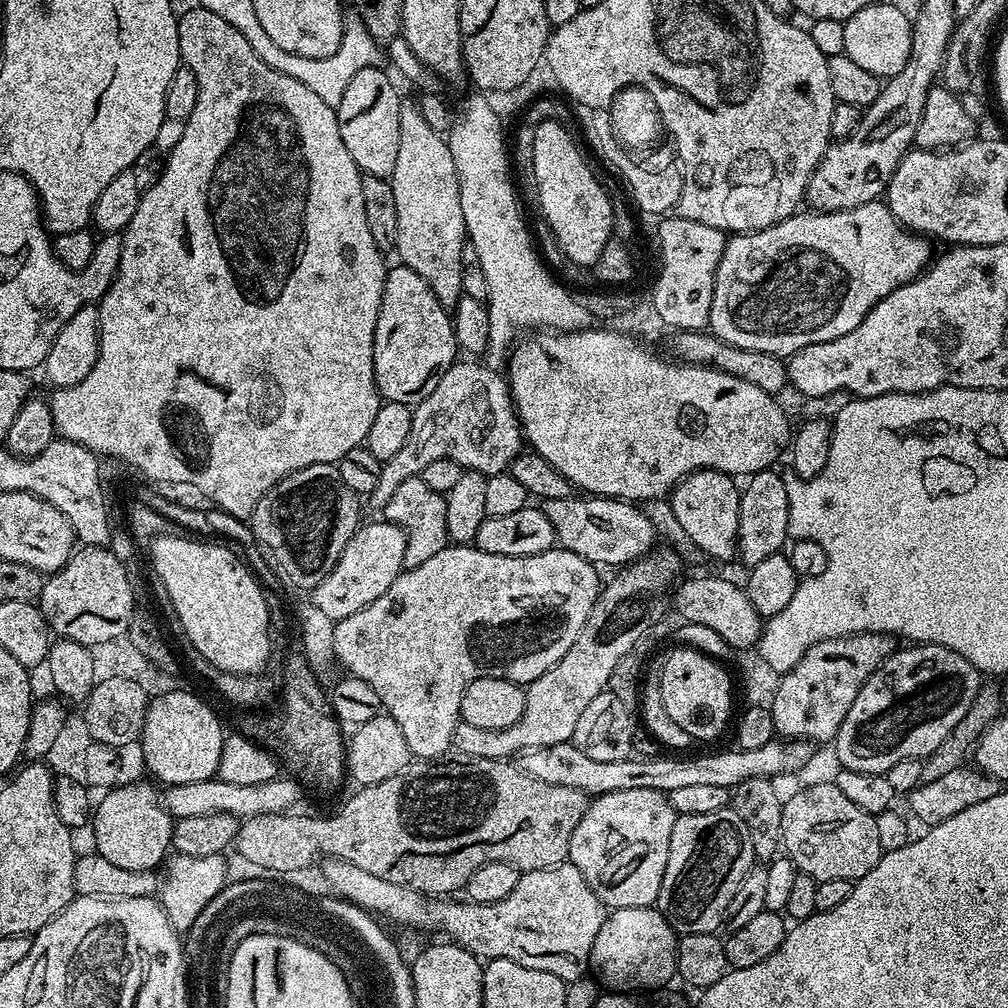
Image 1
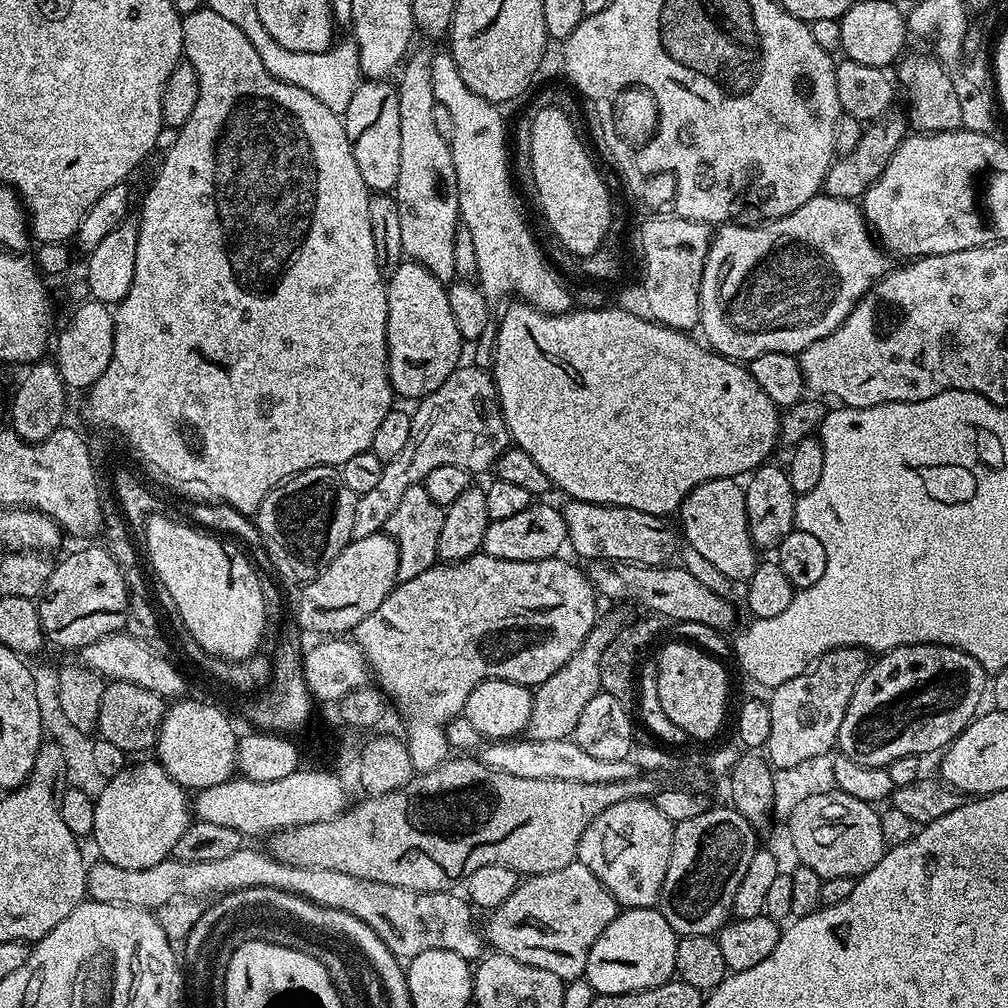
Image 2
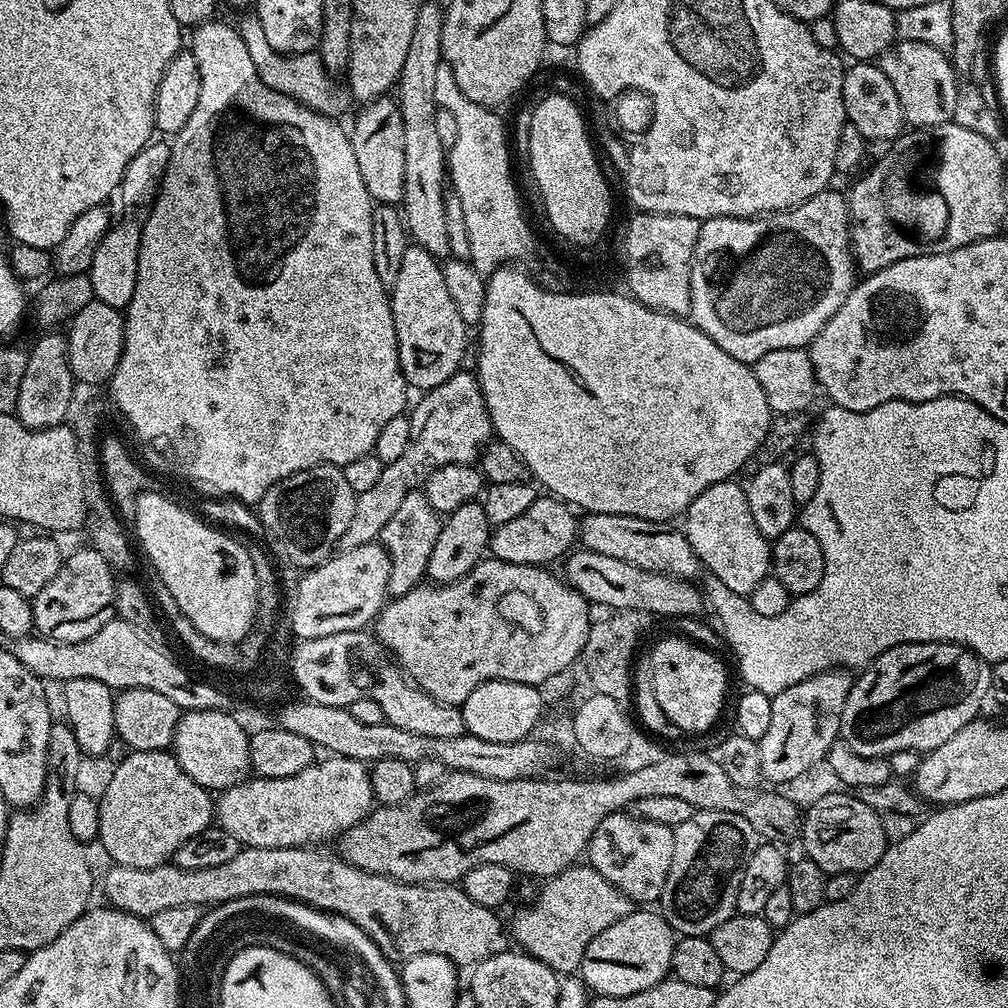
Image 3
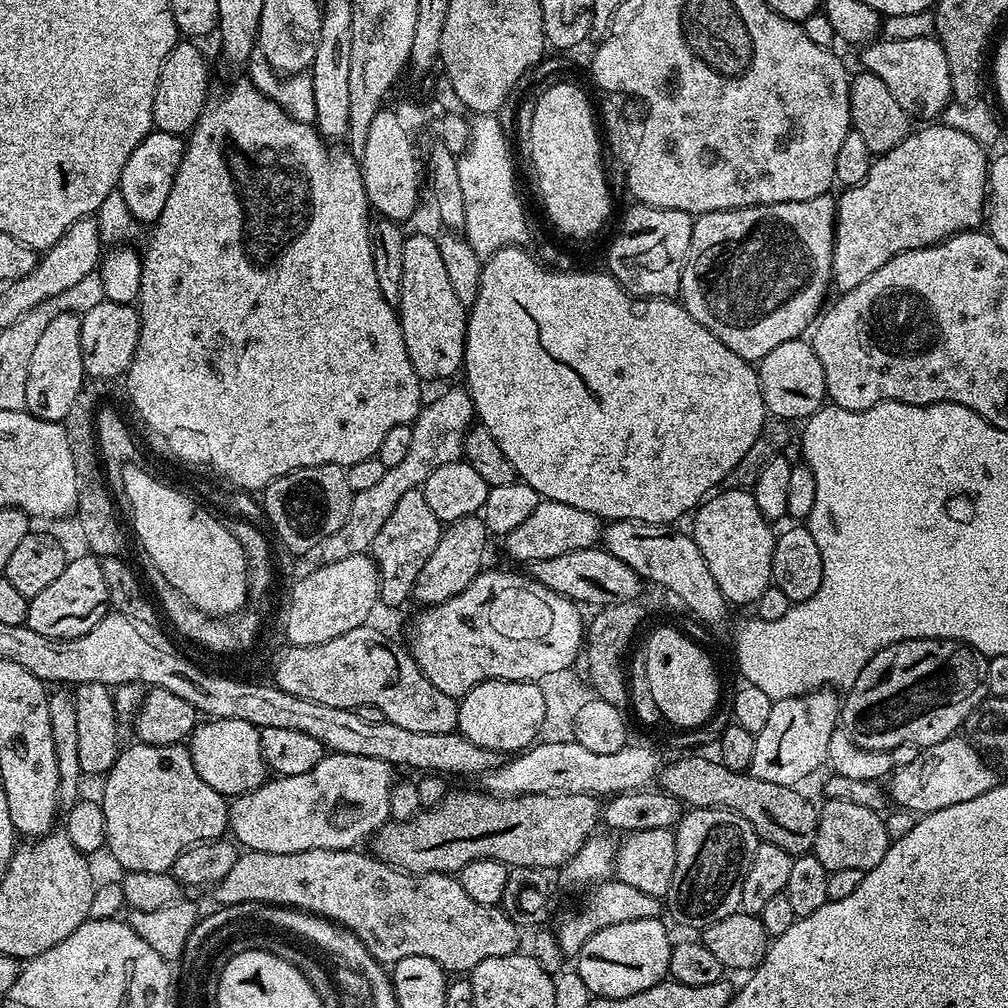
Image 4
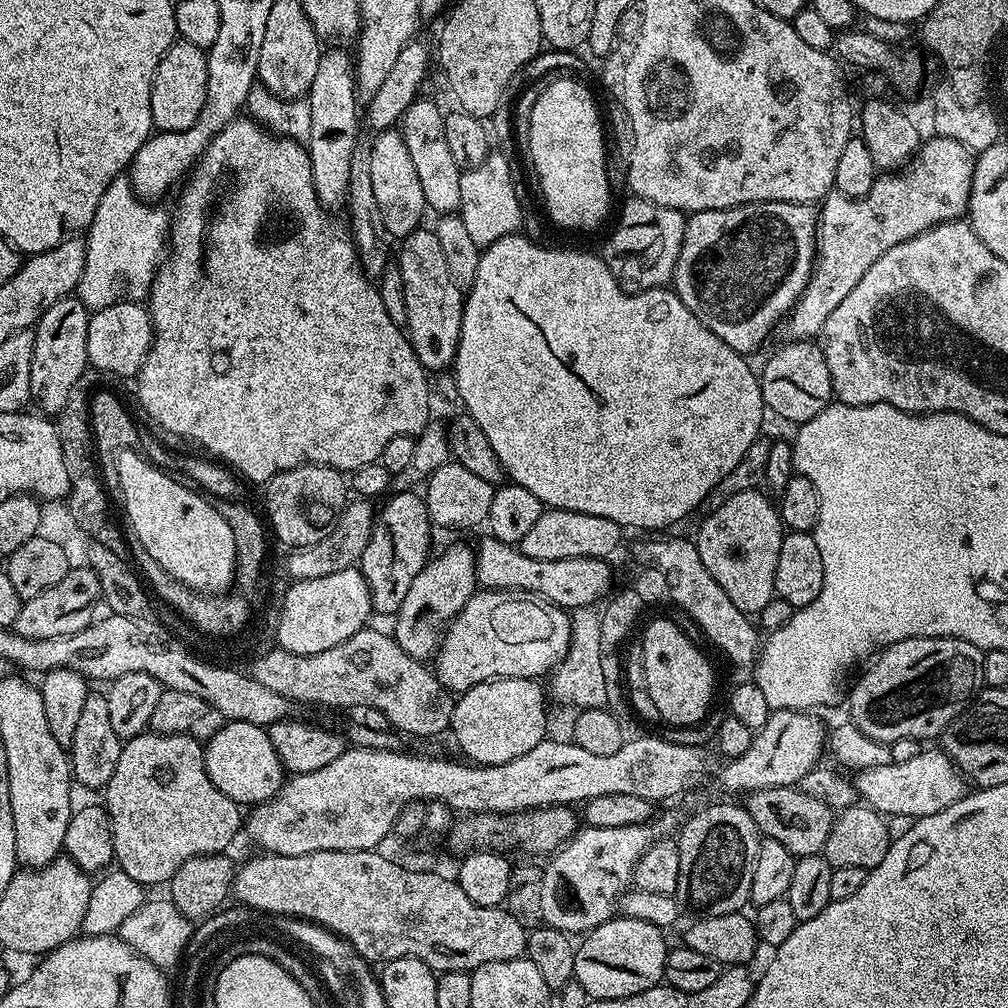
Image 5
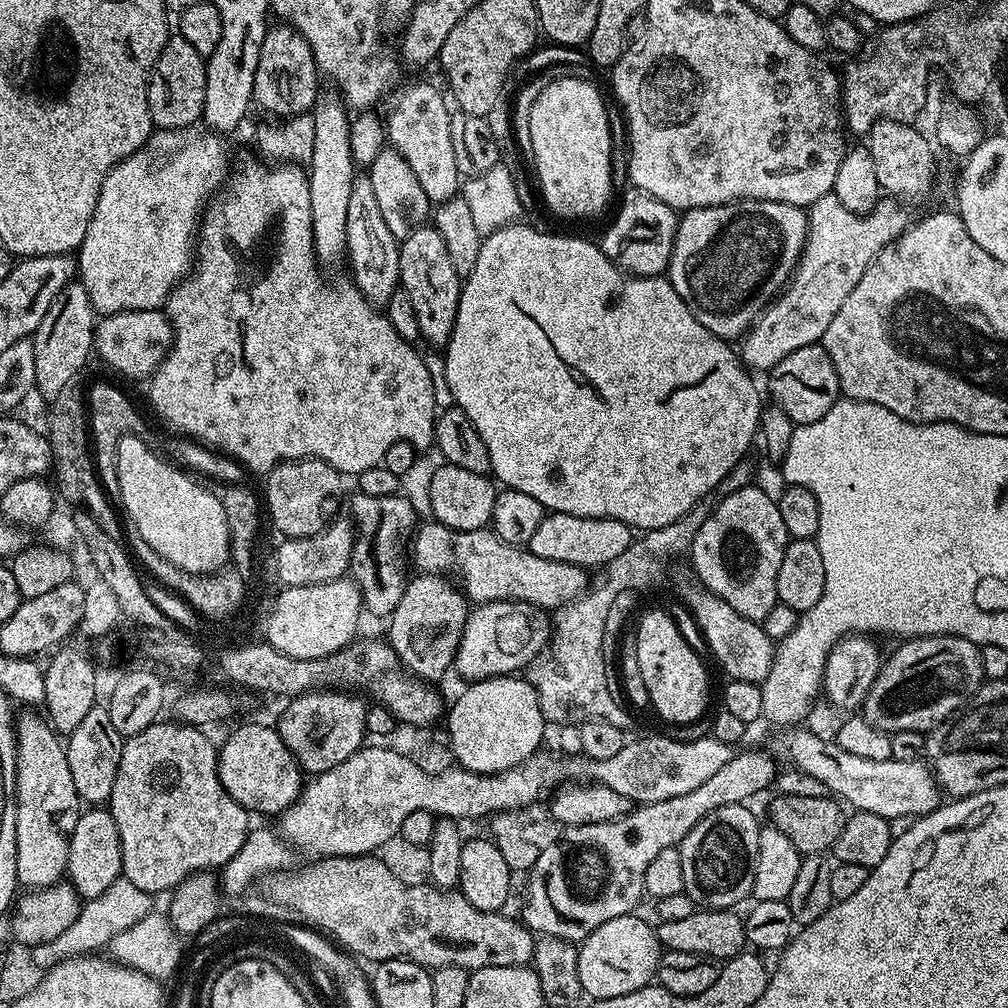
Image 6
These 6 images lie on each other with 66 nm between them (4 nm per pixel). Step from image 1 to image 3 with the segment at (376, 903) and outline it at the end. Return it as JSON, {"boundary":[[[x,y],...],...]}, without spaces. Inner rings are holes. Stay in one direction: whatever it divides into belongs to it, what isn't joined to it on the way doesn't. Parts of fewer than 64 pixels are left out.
{"boundary":[[[573,866],[543,881],[544,889],[533,904],[520,908],[510,920],[510,936],[529,956],[546,962],[557,974],[579,969],[586,946],[622,918],[634,911],[634,901],[590,866]]]}

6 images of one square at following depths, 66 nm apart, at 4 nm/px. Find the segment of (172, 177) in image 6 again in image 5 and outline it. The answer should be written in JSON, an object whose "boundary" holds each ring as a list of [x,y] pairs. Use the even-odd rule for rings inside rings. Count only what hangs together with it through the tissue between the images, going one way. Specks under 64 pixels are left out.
{"boundary":[[[127,178],[110,182],[91,224],[86,229],[86,266],[82,281],[88,284],[86,303],[92,312],[120,300],[140,302],[152,290],[156,269],[160,267],[170,240],[170,216],[160,206],[140,200]]]}

